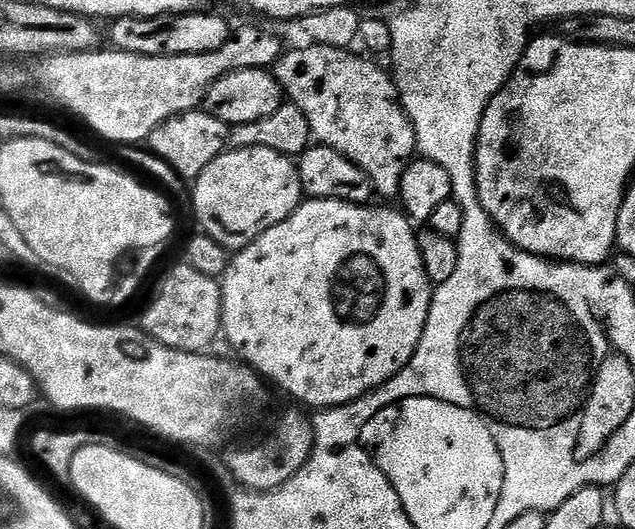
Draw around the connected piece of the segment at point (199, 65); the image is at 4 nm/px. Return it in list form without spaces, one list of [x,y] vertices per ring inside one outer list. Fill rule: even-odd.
[[[260,25],[242,26],[237,33],[235,30],[228,36],[226,43],[222,43],[222,47],[218,47],[218,51],[210,51],[202,55],[155,57],[154,55],[123,53],[121,49],[111,47],[104,48],[90,53],[45,55],[35,62],[34,79],[37,82],[44,81],[48,90],[55,93],[61,101],[72,105],[72,108],[82,115],[82,119],[86,123],[96,125],[100,132],[124,140],[139,138],[143,143],[147,142],[149,135],[155,129],[169,121],[171,117],[177,117],[179,113],[191,113],[199,110],[203,106],[204,96],[208,94],[214,83],[218,83],[218,79],[243,69],[271,70],[275,66],[276,60],[286,52],[286,45],[280,42],[279,35],[263,29]]]

